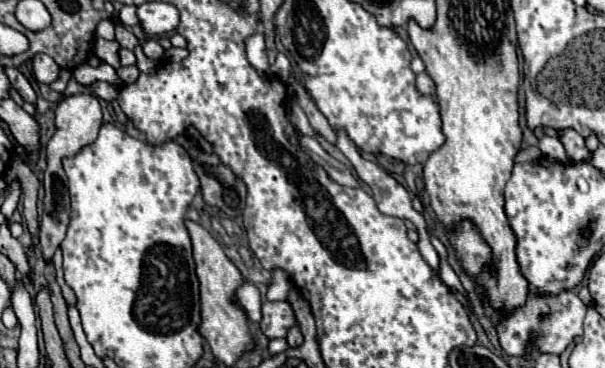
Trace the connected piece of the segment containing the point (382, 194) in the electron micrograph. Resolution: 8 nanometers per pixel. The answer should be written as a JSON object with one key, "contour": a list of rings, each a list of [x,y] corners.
{"contour":[[[343,131],[337,133],[337,149],[353,163],[353,167],[355,167],[359,179],[365,181],[365,183],[371,187],[373,199],[375,199],[375,203],[377,203],[377,207],[379,207],[381,213],[391,215],[391,217],[399,217],[399,219],[409,219],[409,221],[417,227],[417,233],[419,233],[417,247],[419,247],[419,251],[421,251],[421,255],[423,255],[423,259],[427,261],[427,265],[439,275],[439,255],[437,255],[437,251],[435,251],[435,247],[433,247],[433,243],[431,243],[431,237],[429,237],[429,233],[427,233],[425,219],[423,219],[423,215],[421,215],[419,211],[415,211],[415,207],[413,207],[413,203],[411,203],[411,197],[409,197],[407,189],[405,189],[401,183],[397,183],[397,181],[395,181],[387,171],[383,171],[379,165],[375,165],[375,163],[363,159],[363,157],[357,153],[357,147],[349,141],[349,137],[347,137]]]}

